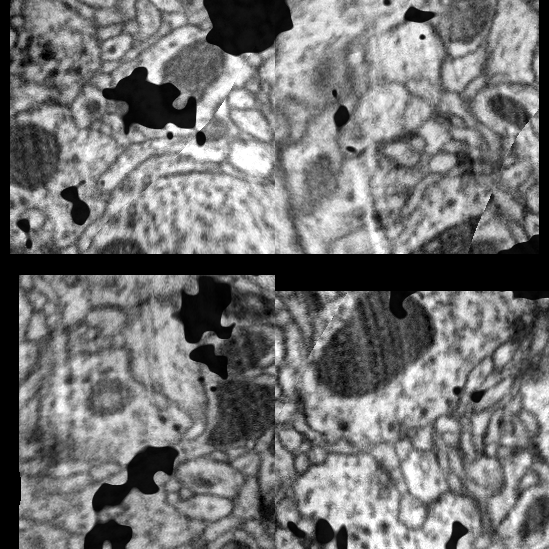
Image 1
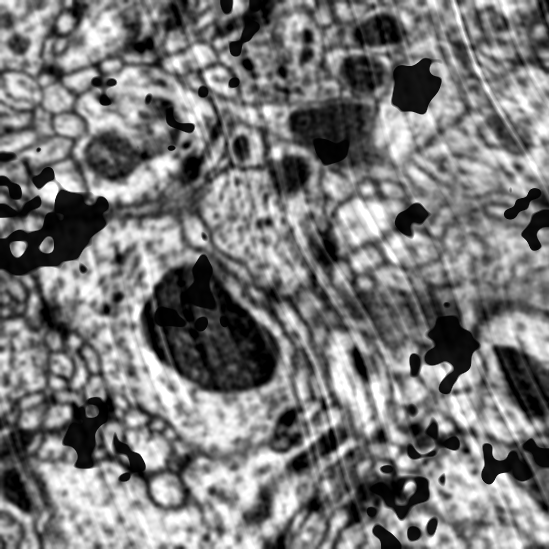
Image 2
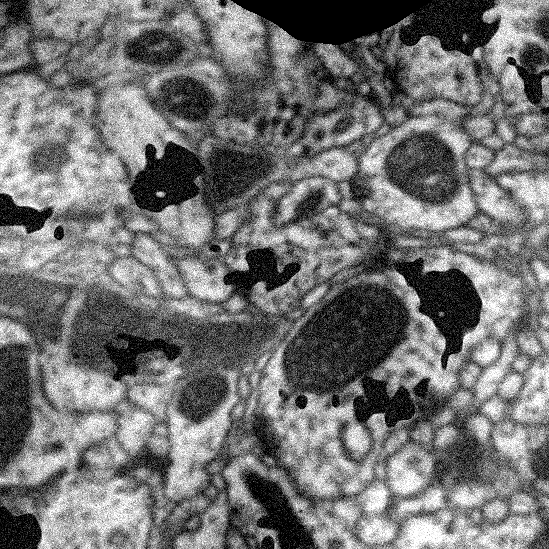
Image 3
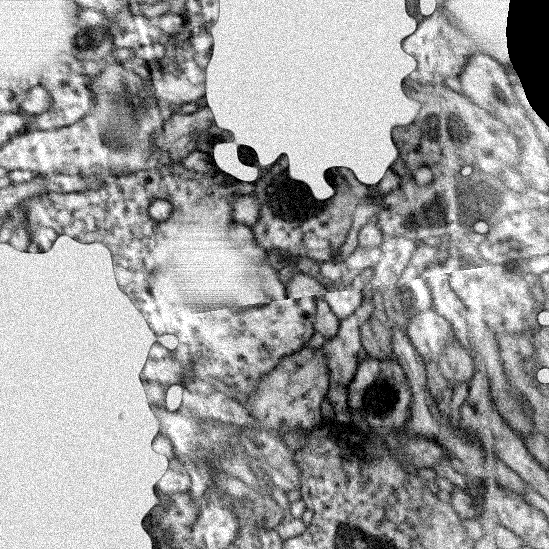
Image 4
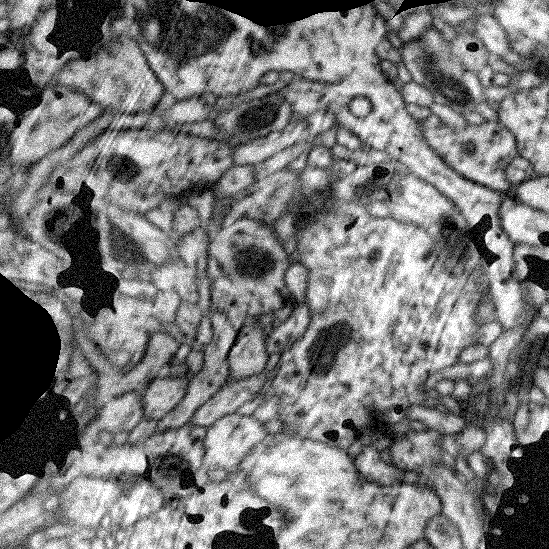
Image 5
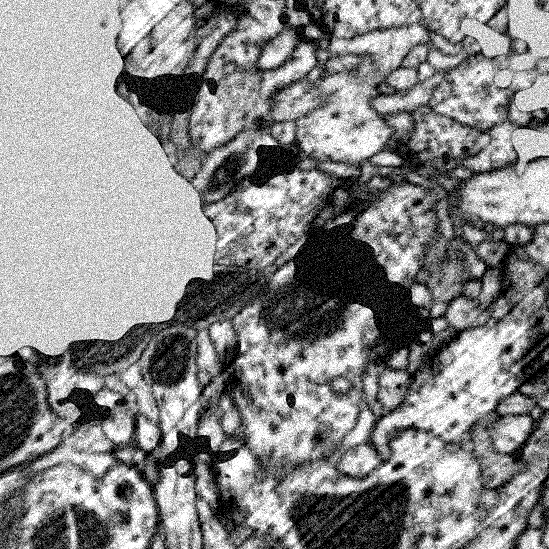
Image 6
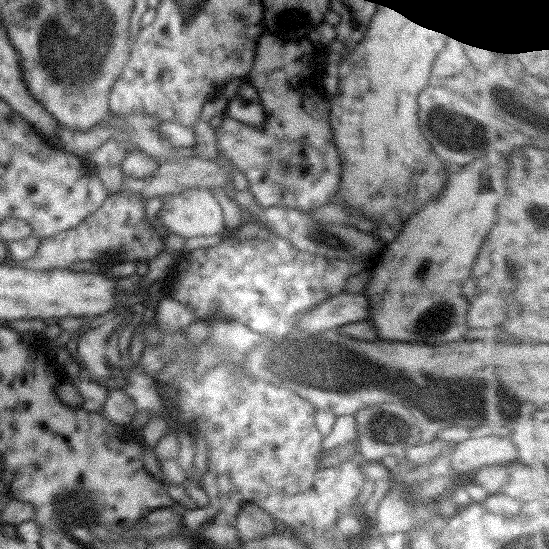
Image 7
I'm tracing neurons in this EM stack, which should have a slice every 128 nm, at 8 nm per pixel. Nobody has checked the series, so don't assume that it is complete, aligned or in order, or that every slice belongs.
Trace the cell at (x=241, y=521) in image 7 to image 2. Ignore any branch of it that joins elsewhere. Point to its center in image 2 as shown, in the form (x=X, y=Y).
(x=166, y=489)

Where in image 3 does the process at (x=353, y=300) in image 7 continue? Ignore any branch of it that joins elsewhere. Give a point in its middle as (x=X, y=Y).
(x=207, y=279)

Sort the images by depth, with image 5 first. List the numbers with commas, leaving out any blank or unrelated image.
5, 4, 1, 2, 3, 6, 7

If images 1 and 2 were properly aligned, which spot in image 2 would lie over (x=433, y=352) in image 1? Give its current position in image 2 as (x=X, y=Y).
(x=140, y=341)

